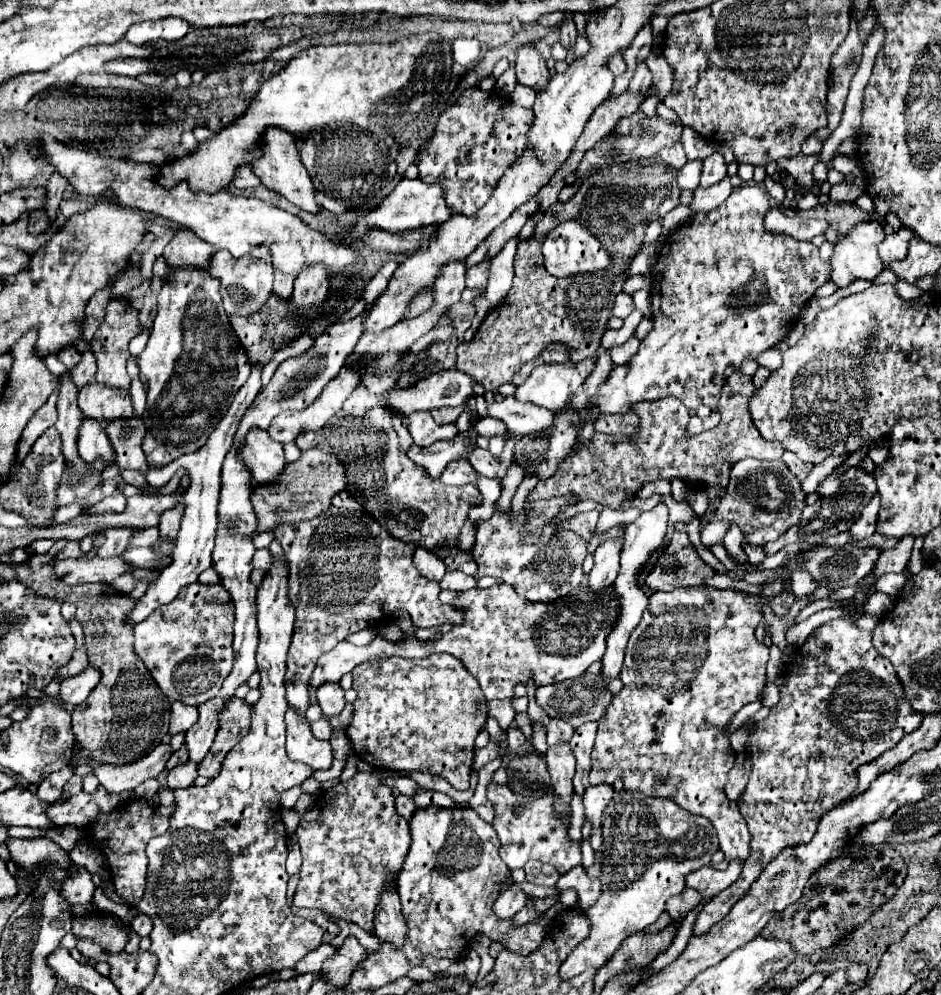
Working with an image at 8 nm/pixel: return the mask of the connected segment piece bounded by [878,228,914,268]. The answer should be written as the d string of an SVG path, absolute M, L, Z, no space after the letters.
M900 228L898 232L886 236L886 240L884 240L884 242L880 244L880 248L878 248L878 254L880 254L880 258L882 258L884 268L890 268L890 262L892 262L892 260L902 260L902 258L906 258L908 242L910 242L912 236L914 236L914 232L908 230L908 228Z

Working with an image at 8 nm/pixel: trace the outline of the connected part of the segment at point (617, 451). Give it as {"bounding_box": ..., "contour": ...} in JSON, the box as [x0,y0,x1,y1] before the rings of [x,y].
{"bounding_box":[528,371,784,510],"contour":[[[740,371],[734,372],[728,378],[728,388],[724,388],[720,396],[720,424],[704,434],[698,434],[696,438],[686,436],[690,415],[680,400],[662,398],[654,402],[638,402],[632,408],[640,418],[638,432],[634,432],[634,436],[596,434],[588,444],[584,444],[584,448],[580,448],[580,452],[566,458],[558,466],[558,472],[554,476],[540,480],[528,494],[528,500],[546,500],[572,492],[582,500],[590,498],[612,510],[620,510],[622,502],[632,500],[646,482],[660,478],[670,480],[674,476],[682,478],[690,486],[704,488],[710,500],[718,498],[720,488],[728,484],[730,470],[738,460],[752,456],[758,460],[774,462],[784,454],[784,448],[780,444],[762,440],[750,420],[748,404],[755,392],[750,376],[743,375]]]}

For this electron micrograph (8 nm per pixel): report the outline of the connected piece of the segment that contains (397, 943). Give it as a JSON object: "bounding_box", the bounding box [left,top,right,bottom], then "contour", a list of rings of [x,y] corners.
{"bounding_box":[374,892,408,948],"contour":[[[386,892],[378,904],[376,918],[374,918],[374,934],[380,942],[394,944],[394,948],[402,948],[406,942],[408,926],[400,912],[400,898],[398,892]]]}

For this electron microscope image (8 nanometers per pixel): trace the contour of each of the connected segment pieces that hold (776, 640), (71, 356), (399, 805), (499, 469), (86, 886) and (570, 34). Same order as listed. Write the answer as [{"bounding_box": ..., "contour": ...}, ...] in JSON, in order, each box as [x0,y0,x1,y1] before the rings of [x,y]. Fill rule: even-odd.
[{"bounding_box":[762,605,790,652],"contour":[[[768,605],[763,606],[762,613],[764,618],[770,623],[772,644],[777,645],[782,652],[789,649],[785,634],[790,625],[782,622]]]},{"bounding_box":[56,348,80,370],"contour":[[[62,348],[62,352],[58,352],[56,358],[58,358],[68,370],[72,370],[72,368],[80,362],[80,354],[78,354],[74,348]]]},{"bounding_box":[396,794,416,820],"contour":[[[402,794],[396,798],[396,812],[398,812],[400,816],[406,816],[406,820],[410,820],[410,818],[412,818],[414,810],[416,810],[416,804],[414,804],[414,800],[412,800],[412,798],[402,796]]]},{"bounding_box":[468,442,514,480],"contour":[[[510,442],[510,446],[504,448],[502,458],[498,458],[498,460],[496,460],[488,450],[480,450],[480,448],[476,448],[476,450],[468,456],[468,460],[470,460],[472,468],[474,468],[480,476],[502,480],[504,474],[506,474],[506,470],[508,470],[508,466],[510,466],[510,462],[512,462],[512,446],[514,446],[514,444]]]},{"bounding_box":[58,866,94,904],"contour":[[[76,866],[74,876],[70,876],[70,880],[66,880],[58,886],[62,888],[62,896],[70,904],[90,904],[90,900],[92,900],[92,892],[94,892],[92,876],[82,866]]]},{"bounding_box":[560,12,578,50],"contour":[[[566,12],[566,18],[562,22],[562,28],[560,28],[560,42],[566,50],[572,50],[574,48],[574,42],[578,38],[578,32],[576,32],[576,26],[574,26],[574,20],[572,20],[572,14]]]}]

